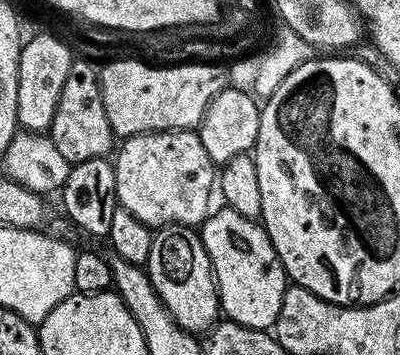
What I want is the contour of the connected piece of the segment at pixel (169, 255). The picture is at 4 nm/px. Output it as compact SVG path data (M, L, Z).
M188 225L160 226L153 234L147 272L159 299L163 299L167 311L181 329L201 335L217 324L217 282L213 280L213 268L196 228Z

